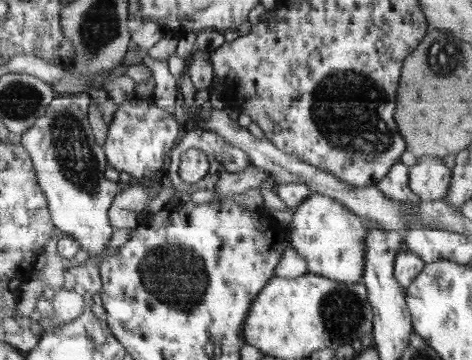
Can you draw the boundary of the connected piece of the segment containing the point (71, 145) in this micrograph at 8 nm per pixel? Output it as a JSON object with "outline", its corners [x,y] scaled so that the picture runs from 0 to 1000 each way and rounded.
{"outline":[[[178,253],[150,264],[121,264],[100,297],[95,322],[87,325],[66,358],[44,372],[42,397],[61,422],[83,486],[87,525],[102,544],[102,578],[114,628],[155,664],[163,664],[172,675],[172,692],[184,697],[189,717],[197,719],[197,714],[206,717],[206,708],[222,708],[231,669],[239,667],[246,636],[233,617],[231,589],[242,550],[254,536],[250,506],[239,508],[222,489],[229,444],[220,411],[206,397],[203,372],[189,344],[193,286],[193,267]]]}

